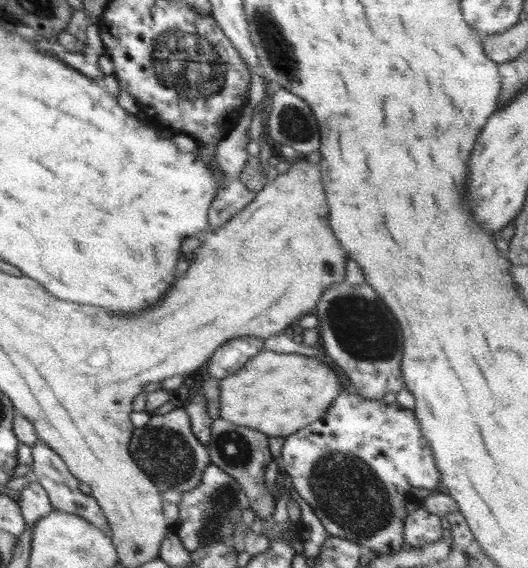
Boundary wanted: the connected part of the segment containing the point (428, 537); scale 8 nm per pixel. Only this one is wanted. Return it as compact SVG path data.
M421 507L407 514L404 521L404 541L422 547L442 537L441 518Z

